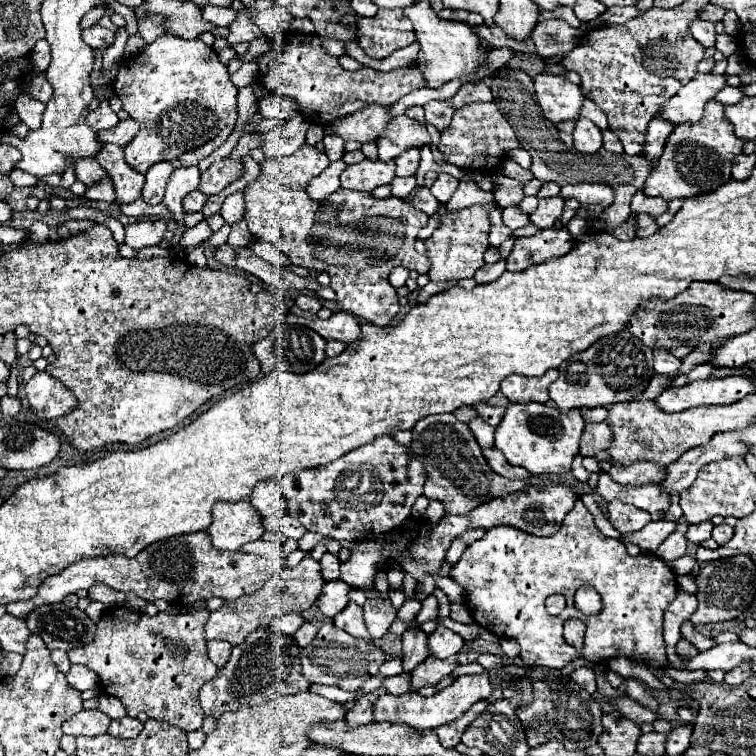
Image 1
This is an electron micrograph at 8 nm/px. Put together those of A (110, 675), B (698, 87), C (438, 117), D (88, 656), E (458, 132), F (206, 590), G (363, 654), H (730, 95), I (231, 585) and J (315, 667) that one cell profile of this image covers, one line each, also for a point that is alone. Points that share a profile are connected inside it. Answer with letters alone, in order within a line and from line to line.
A D
B
C
E
F I
G J
H

